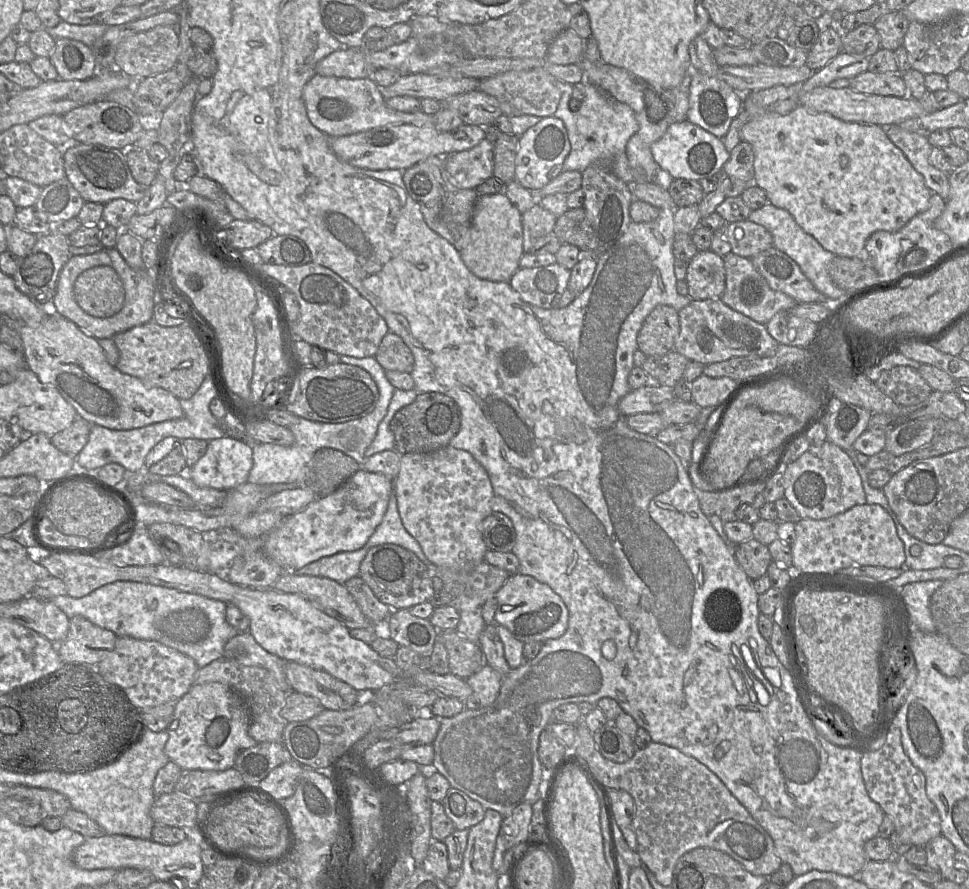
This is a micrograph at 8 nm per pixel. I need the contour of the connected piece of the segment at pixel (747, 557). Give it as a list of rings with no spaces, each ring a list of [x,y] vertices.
[[[751,538],[732,547],[735,560],[751,581],[766,575],[773,561],[766,545]]]

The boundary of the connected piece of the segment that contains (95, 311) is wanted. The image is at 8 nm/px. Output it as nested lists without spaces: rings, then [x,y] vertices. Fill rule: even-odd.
[[[96,266],[83,271],[74,283],[73,291],[79,307],[93,317],[111,317],[124,304],[125,290],[112,266]]]

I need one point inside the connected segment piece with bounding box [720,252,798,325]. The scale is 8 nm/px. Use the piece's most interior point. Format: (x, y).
(746, 290)

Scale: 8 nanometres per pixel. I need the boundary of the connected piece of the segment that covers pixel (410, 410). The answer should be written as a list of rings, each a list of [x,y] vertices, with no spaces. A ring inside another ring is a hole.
[[[421,392],[409,405],[398,410],[390,421],[395,447],[404,454],[431,453],[449,445],[461,427],[461,410],[451,397],[440,392]]]

